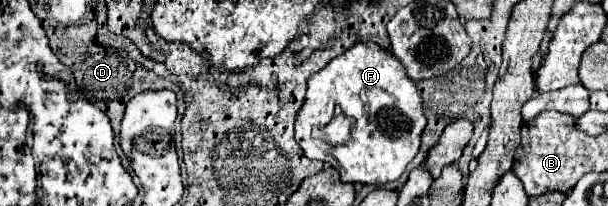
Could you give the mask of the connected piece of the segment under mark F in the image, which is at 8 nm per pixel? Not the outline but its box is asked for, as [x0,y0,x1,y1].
[295,42,427,186]

